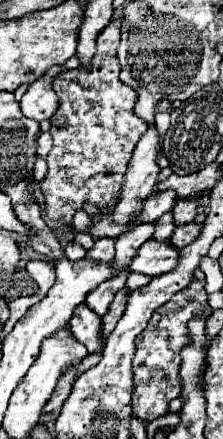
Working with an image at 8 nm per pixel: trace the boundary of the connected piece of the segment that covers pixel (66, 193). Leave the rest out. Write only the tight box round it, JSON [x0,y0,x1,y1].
[40,17,146,229]

